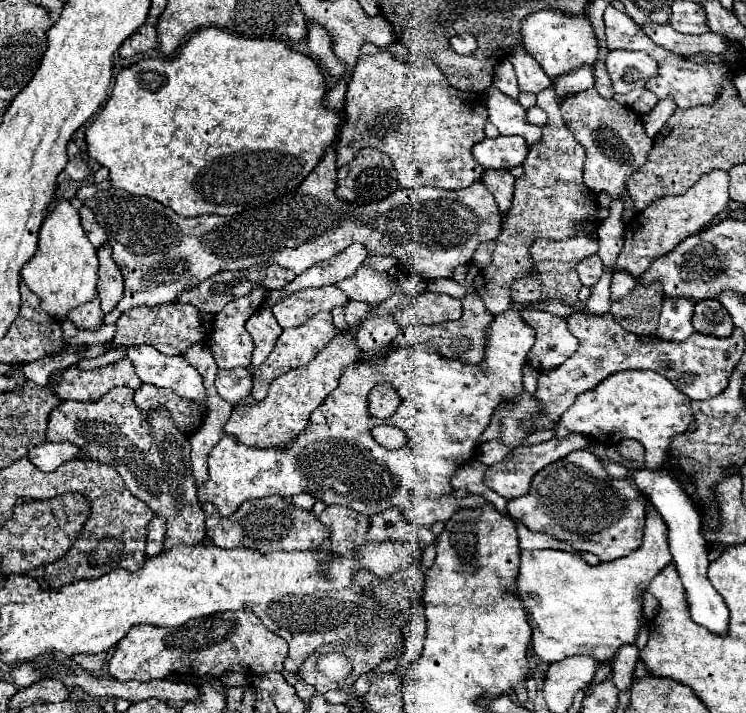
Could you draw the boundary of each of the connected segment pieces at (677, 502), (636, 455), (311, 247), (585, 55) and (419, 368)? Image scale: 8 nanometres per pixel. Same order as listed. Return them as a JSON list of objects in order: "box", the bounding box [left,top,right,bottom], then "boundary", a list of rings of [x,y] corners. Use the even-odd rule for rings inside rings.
[{"box":[604,461,728,635],"boundary":[[[604,461],[604,467],[606,467],[608,475],[612,475],[612,478],[634,477],[638,489],[660,511],[660,515],[664,517],[664,521],[668,525],[668,547],[670,547],[670,553],[674,559],[674,567],[682,579],[684,591],[686,591],[686,603],[688,603],[688,611],[690,611],[692,621],[696,625],[706,627],[712,633],[726,635],[726,631],[728,631],[728,607],[726,607],[722,595],[712,587],[712,583],[706,577],[708,541],[700,533],[702,517],[698,517],[698,509],[694,509],[694,501],[690,501],[690,497],[686,497],[682,485],[678,485],[678,481],[674,481],[674,477],[670,477],[670,473],[666,473],[666,469],[658,469],[658,471],[642,469],[642,471],[633,473],[629,469],[618,467],[616,463],[610,463],[610,461]]]},{"box":[618,439,644,467],"boundary":[[[624,439],[620,445],[618,445],[618,453],[628,459],[628,461],[634,461],[634,465],[642,465],[644,467],[644,447],[634,441],[634,439]]]},{"box":[76,149,500,323],"boundary":[[[330,149],[324,159],[318,163],[318,167],[306,177],[306,181],[290,195],[270,203],[270,205],[264,205],[264,207],[258,207],[258,209],[250,209],[250,211],[244,211],[244,213],[238,213],[238,215],[230,215],[230,217],[222,217],[222,215],[200,215],[200,217],[182,217],[178,213],[174,213],[170,207],[164,207],[162,203],[156,203],[154,199],[150,197],[136,197],[136,195],[130,195],[122,189],[114,189],[110,185],[110,181],[102,181],[102,183],[92,183],[92,185],[86,185],[82,187],[76,197],[90,209],[94,209],[96,213],[96,221],[104,227],[106,235],[108,235],[108,243],[110,247],[114,249],[114,261],[118,263],[120,271],[122,271],[122,277],[124,277],[124,297],[122,301],[112,309],[112,313],[104,315],[104,323],[116,323],[116,319],[120,317],[120,313],[132,309],[132,307],[140,307],[140,305],[164,305],[164,303],[174,303],[178,299],[178,295],[184,291],[184,289],[192,289],[196,285],[200,285],[204,279],[220,273],[220,271],[240,271],[240,269],[248,269],[248,267],[254,267],[254,265],[265,265],[276,264],[283,268],[287,268],[293,271],[296,275],[300,275],[302,271],[306,271],[308,267],[320,263],[320,261],[326,261],[330,259],[332,255],[344,251],[348,245],[352,243],[362,243],[366,249],[368,249],[368,257],[374,257],[374,255],[392,255],[396,259],[400,259],[400,263],[408,265],[414,273],[418,273],[422,279],[438,279],[438,277],[448,277],[450,275],[450,269],[458,267],[458,265],[466,265],[470,263],[472,259],[472,253],[474,249],[482,243],[482,241],[488,241],[488,239],[494,239],[498,233],[500,233],[500,211],[498,211],[498,205],[494,201],[494,195],[486,189],[484,181],[476,181],[472,183],[470,187],[462,189],[462,191],[442,191],[442,189],[434,189],[434,187],[418,187],[418,189],[412,189],[412,187],[400,187],[396,189],[394,193],[390,193],[390,197],[382,199],[382,201],[374,201],[374,203],[366,203],[366,205],[350,205],[342,199],[336,197],[336,153]]]},{"box":[522,9,600,81],"boundary":[[[556,9],[532,13],[522,23],[522,43],[552,81],[582,65],[594,65],[600,49],[592,23],[586,15],[570,15]]]},{"box":[198,311,535,527],"boundary":[[[504,311],[496,315],[492,325],[488,325],[486,329],[488,361],[480,365],[446,359],[438,351],[424,345],[408,345],[404,349],[396,349],[394,353],[386,355],[384,363],[376,367],[352,363],[344,370],[332,395],[326,397],[326,401],[318,409],[314,409],[306,431],[298,435],[288,449],[254,449],[238,443],[232,435],[224,435],[208,455],[208,481],[198,487],[198,501],[216,505],[220,515],[226,517],[248,499],[266,495],[294,497],[298,493],[312,493],[316,495],[316,499],[328,505],[344,505],[358,513],[380,513],[397,507],[418,525],[430,527],[434,521],[446,523],[458,507],[478,507],[484,503],[482,497],[472,495],[466,499],[450,497],[450,475],[462,463],[474,459],[478,449],[478,435],[488,427],[494,407],[498,407],[504,397],[515,397],[522,392],[522,368],[527,363],[528,351],[535,343],[535,336],[535,331],[520,319],[518,311]],[[378,381],[390,383],[402,399],[398,411],[384,421],[372,417],[368,411],[368,393]],[[380,423],[404,429],[406,445],[400,449],[388,450],[376,443],[372,437],[372,427]]]}]

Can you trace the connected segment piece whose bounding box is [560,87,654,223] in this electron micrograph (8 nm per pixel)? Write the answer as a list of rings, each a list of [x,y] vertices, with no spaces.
[[[594,87],[582,93],[568,95],[560,101],[560,111],[566,127],[574,135],[574,139],[584,147],[584,185],[592,191],[606,191],[610,197],[624,197],[624,213],[622,221],[630,221],[634,217],[632,201],[626,191],[626,179],[646,163],[646,157],[652,149],[652,139],[646,135],[640,117],[628,105],[620,105],[614,99],[604,99]]]

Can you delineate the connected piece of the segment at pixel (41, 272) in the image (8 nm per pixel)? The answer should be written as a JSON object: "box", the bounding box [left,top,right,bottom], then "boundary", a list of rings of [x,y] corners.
{"box":[20,201,98,321],"boundary":[[[58,201],[54,211],[44,219],[38,233],[38,251],[22,267],[20,277],[28,285],[28,289],[40,297],[42,309],[48,315],[56,317],[58,321],[64,321],[70,309],[90,301],[96,295],[96,281],[98,281],[96,247],[88,241],[80,225],[80,215],[70,205],[70,201]]]}

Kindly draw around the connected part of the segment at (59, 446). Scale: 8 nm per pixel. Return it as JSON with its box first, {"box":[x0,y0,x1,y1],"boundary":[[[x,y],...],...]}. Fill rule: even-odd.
{"box":[28,443,78,471],"boundary":[[[42,443],[36,445],[28,451],[28,459],[42,471],[54,471],[58,469],[62,463],[74,459],[78,455],[78,449],[70,443]]]}

